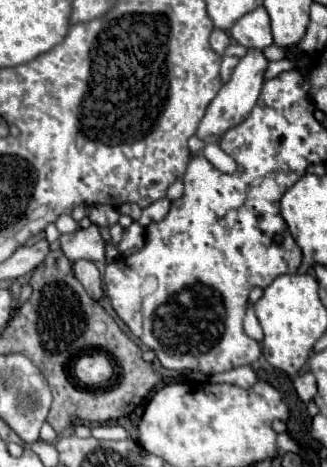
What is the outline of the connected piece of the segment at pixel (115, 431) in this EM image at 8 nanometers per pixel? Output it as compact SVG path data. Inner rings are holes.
M95 425L91 431L97 439L127 439L129 433L121 425Z

